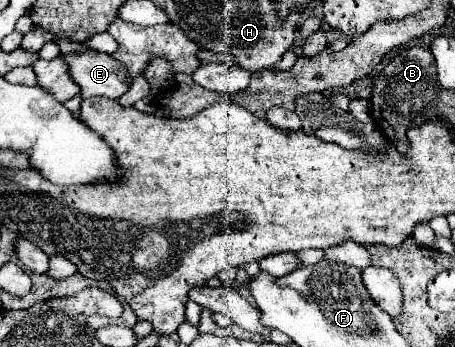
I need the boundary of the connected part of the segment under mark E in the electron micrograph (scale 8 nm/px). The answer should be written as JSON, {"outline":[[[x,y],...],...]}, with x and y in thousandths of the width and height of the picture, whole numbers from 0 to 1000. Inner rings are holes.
{"outline":[[[182,150],[178,161],[143,161],[152,173],[156,225],[178,248],[178,282],[248,282],[270,277],[288,225],[270,179],[231,150]]]}

